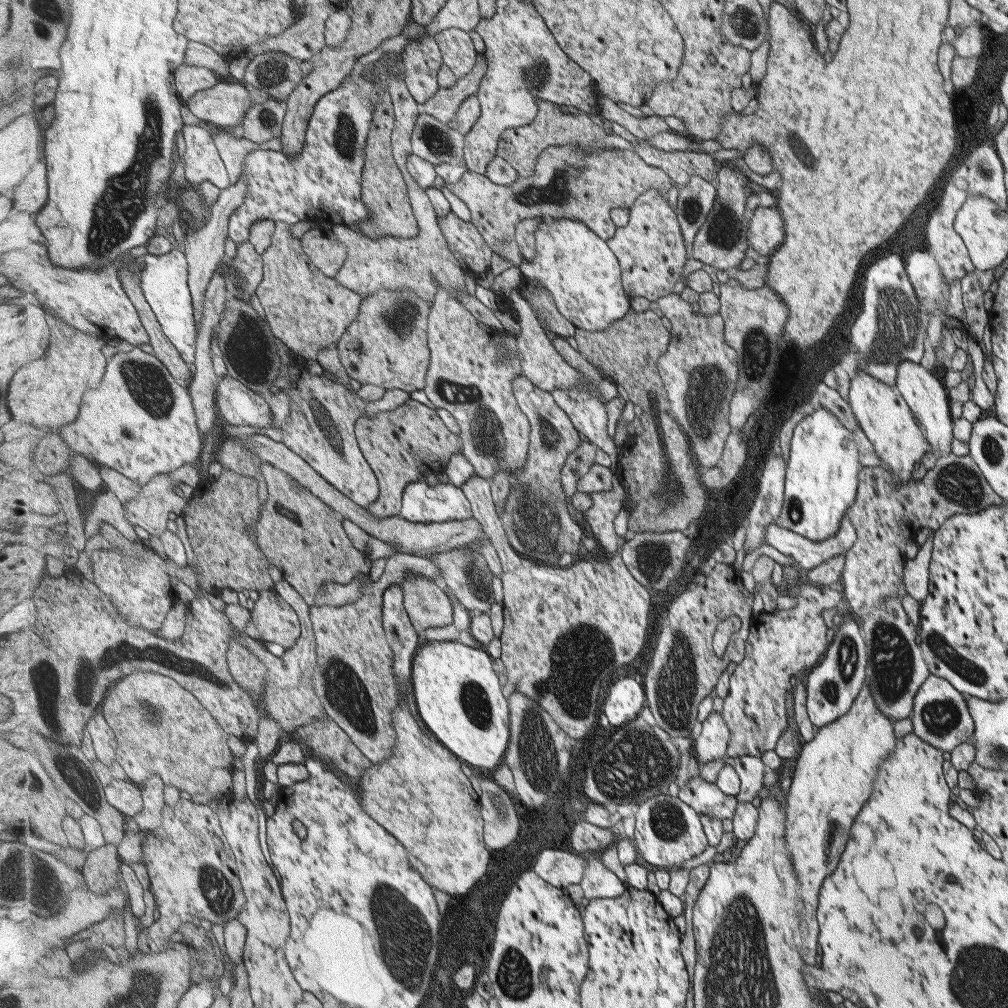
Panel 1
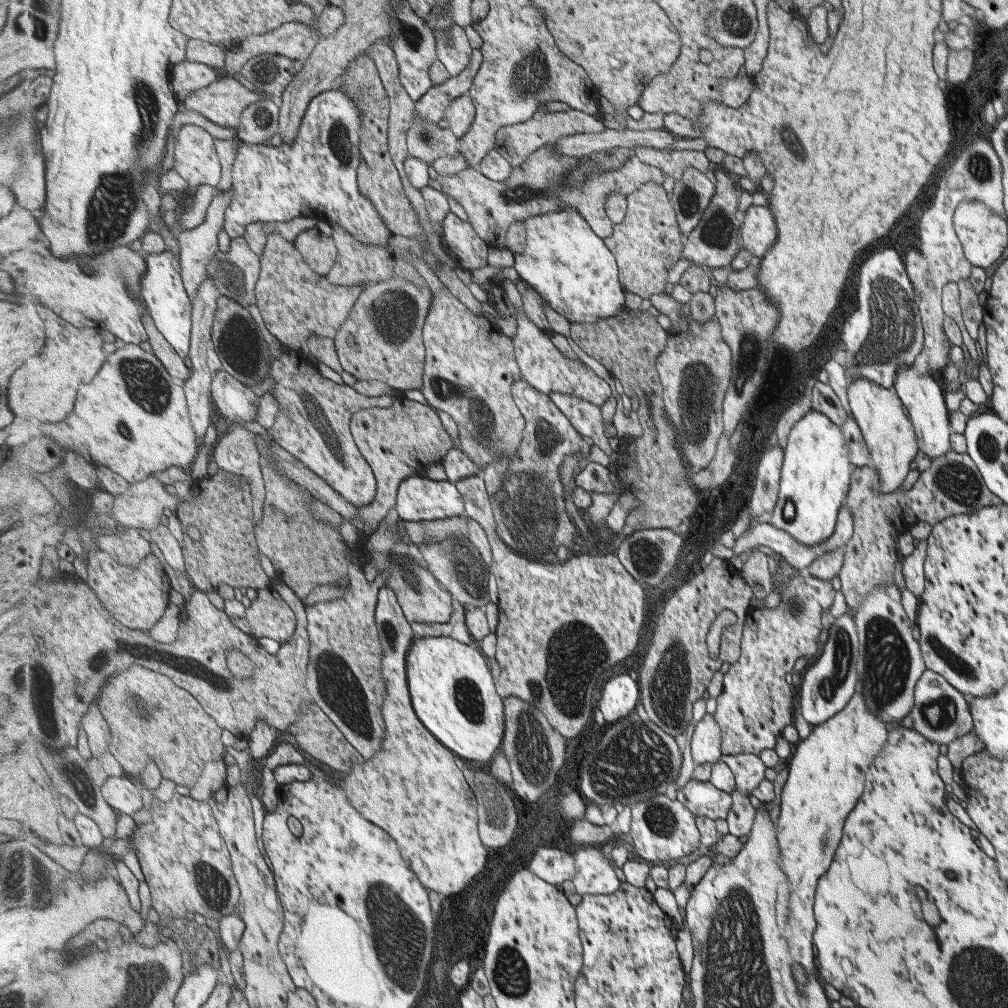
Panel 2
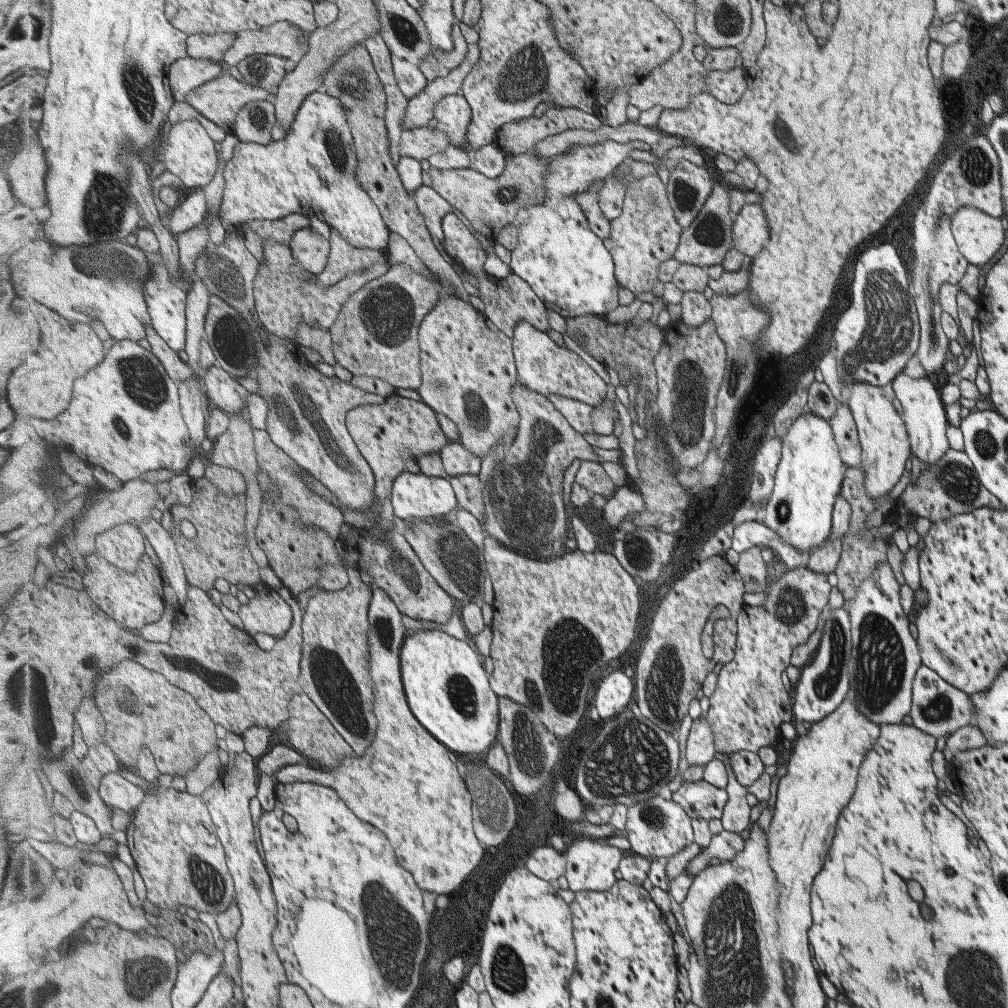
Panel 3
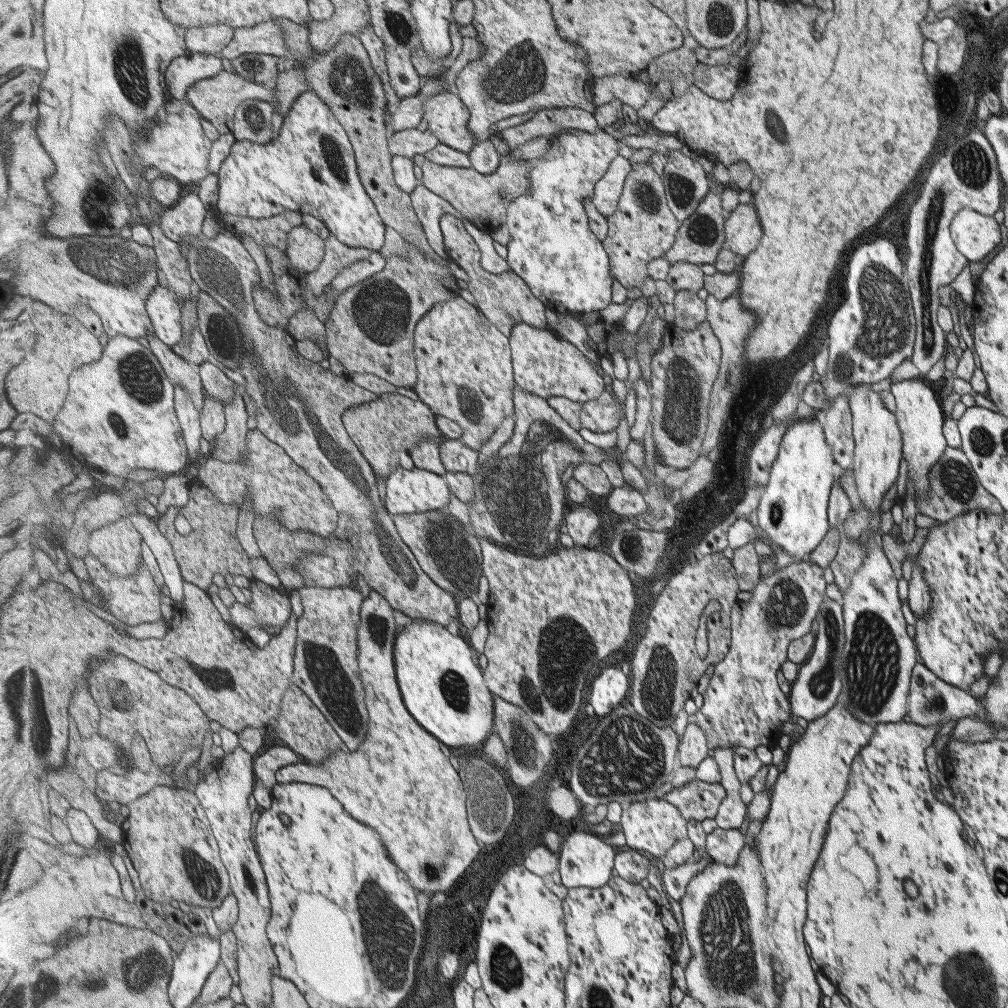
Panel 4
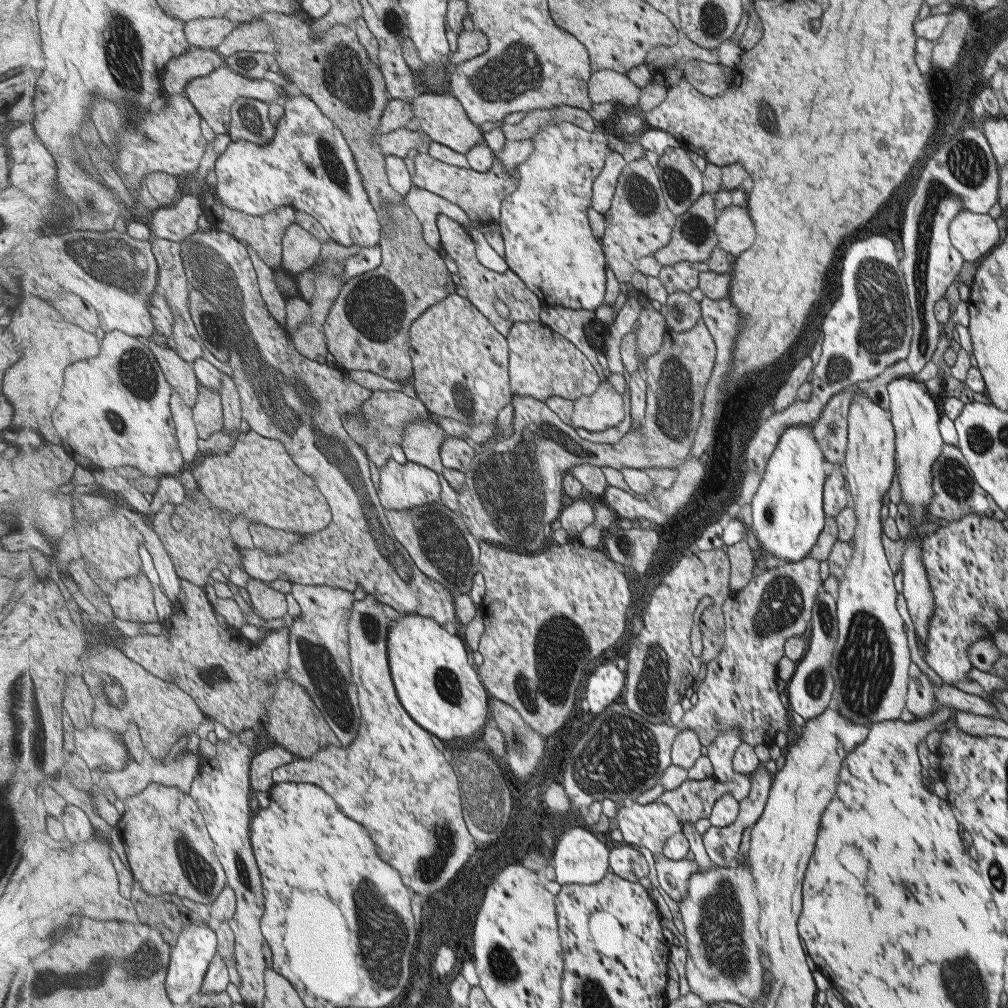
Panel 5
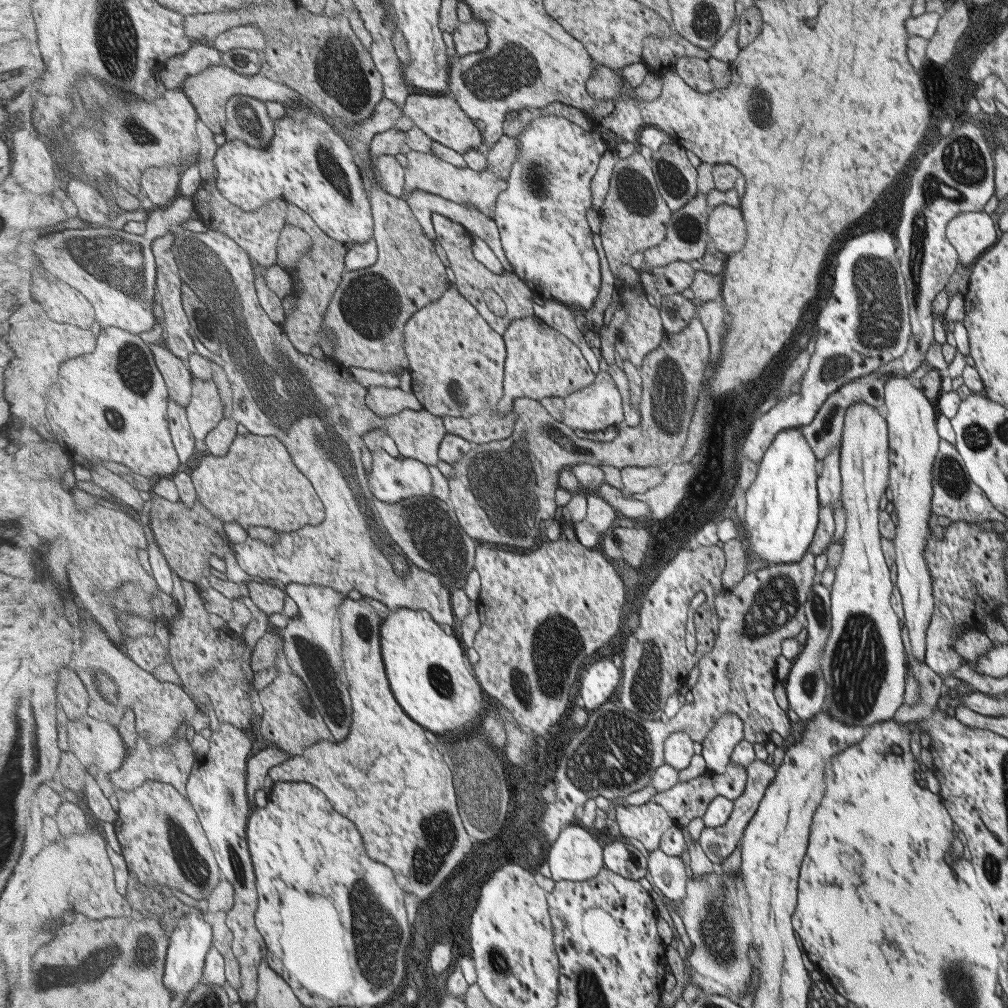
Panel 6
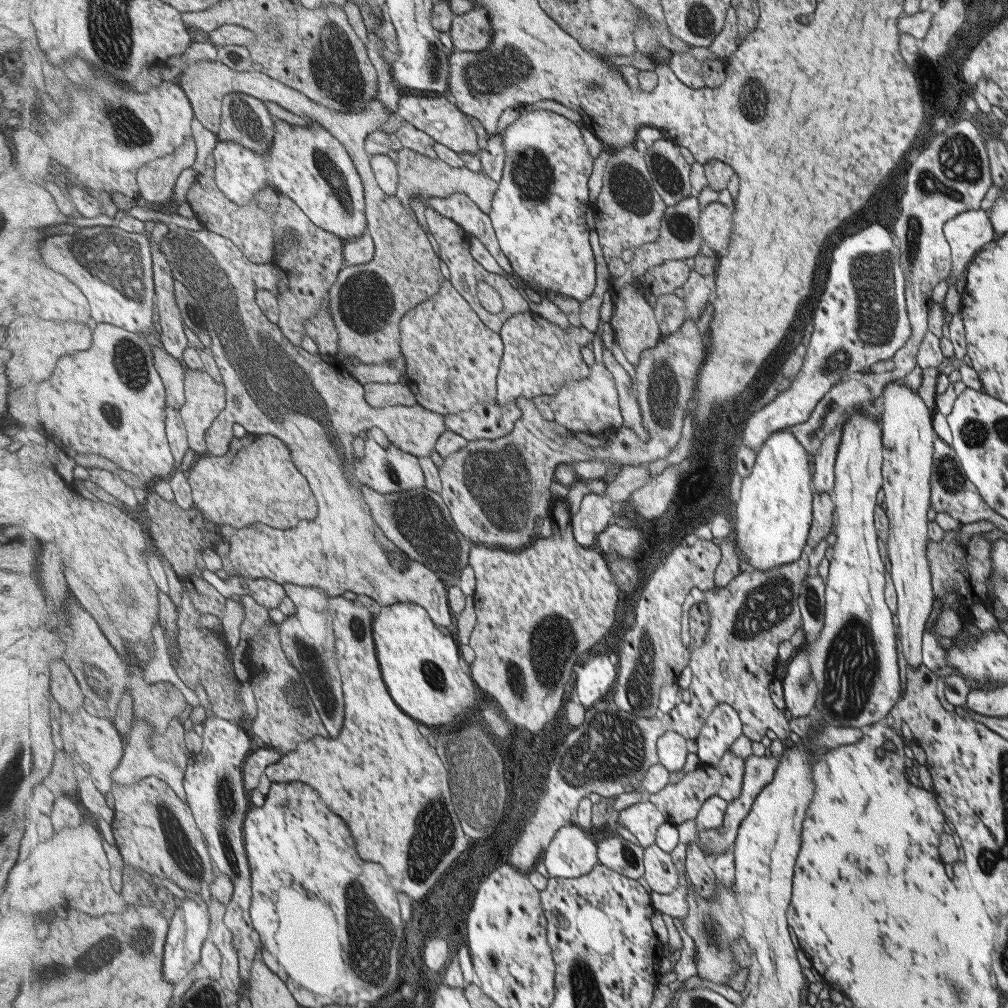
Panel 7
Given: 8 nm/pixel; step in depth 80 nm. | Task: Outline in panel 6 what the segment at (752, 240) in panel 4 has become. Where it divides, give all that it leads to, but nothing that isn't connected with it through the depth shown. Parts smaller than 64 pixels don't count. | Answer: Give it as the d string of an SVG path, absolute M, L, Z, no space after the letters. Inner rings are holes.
M725 203L717 205L707 214L706 229L714 248L726 254L737 252L747 236L739 209Z

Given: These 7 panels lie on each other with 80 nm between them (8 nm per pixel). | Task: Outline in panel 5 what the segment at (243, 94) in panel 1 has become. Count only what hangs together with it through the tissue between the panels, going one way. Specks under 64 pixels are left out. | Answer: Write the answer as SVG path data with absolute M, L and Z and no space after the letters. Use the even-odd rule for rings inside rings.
M219 68L209 76L193 79L185 86L183 93L216 135L231 131L231 120L233 120L231 112L233 112L233 105L238 98L254 98L267 104L272 101L283 101L283 96L285 96L285 90L282 89L281 84L269 82L269 80L245 78L245 76L233 72L230 68Z

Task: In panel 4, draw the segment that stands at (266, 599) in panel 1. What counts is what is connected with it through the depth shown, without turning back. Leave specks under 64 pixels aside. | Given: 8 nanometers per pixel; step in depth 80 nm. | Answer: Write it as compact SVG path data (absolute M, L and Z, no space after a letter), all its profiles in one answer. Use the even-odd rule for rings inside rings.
M259 579L249 581L249 590L251 592L251 600L248 606L240 603L227 606L232 618L230 623L244 633L246 633L247 630L251 630L251 628L263 629L263 626L271 626L272 628L277 626L277 630L282 630L294 612L289 595L281 593L275 587L269 586L266 582Z

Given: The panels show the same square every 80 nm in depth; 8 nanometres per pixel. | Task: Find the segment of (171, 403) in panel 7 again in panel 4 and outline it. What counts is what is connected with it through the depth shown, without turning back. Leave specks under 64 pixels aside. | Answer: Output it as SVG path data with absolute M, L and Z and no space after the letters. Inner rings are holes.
M155 332L149 333L147 340L150 349L154 351L155 357L162 363L168 377L174 384L188 388L187 393L191 394L193 406L201 409L204 404L204 391L201 387L202 378L198 368L175 354L171 347L165 344Z

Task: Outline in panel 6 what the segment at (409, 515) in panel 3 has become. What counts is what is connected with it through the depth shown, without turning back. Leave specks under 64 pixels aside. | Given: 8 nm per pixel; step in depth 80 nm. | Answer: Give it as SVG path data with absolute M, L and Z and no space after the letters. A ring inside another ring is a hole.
M383 448L372 452L372 458L367 480L379 500L395 504L406 498L434 494L433 476L424 462L401 454L390 456Z

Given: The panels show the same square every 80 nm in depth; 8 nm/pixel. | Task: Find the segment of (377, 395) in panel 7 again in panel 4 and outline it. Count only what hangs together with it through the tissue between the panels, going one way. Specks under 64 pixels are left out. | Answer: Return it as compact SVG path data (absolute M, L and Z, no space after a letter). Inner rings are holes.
M395 392L383 393L379 395L377 401L350 408L344 413L343 422L351 439L371 463L377 477L385 481L399 469L401 446L415 448L423 438L445 440L445 436L438 428L436 416L431 407L423 403L420 398L411 400Z

